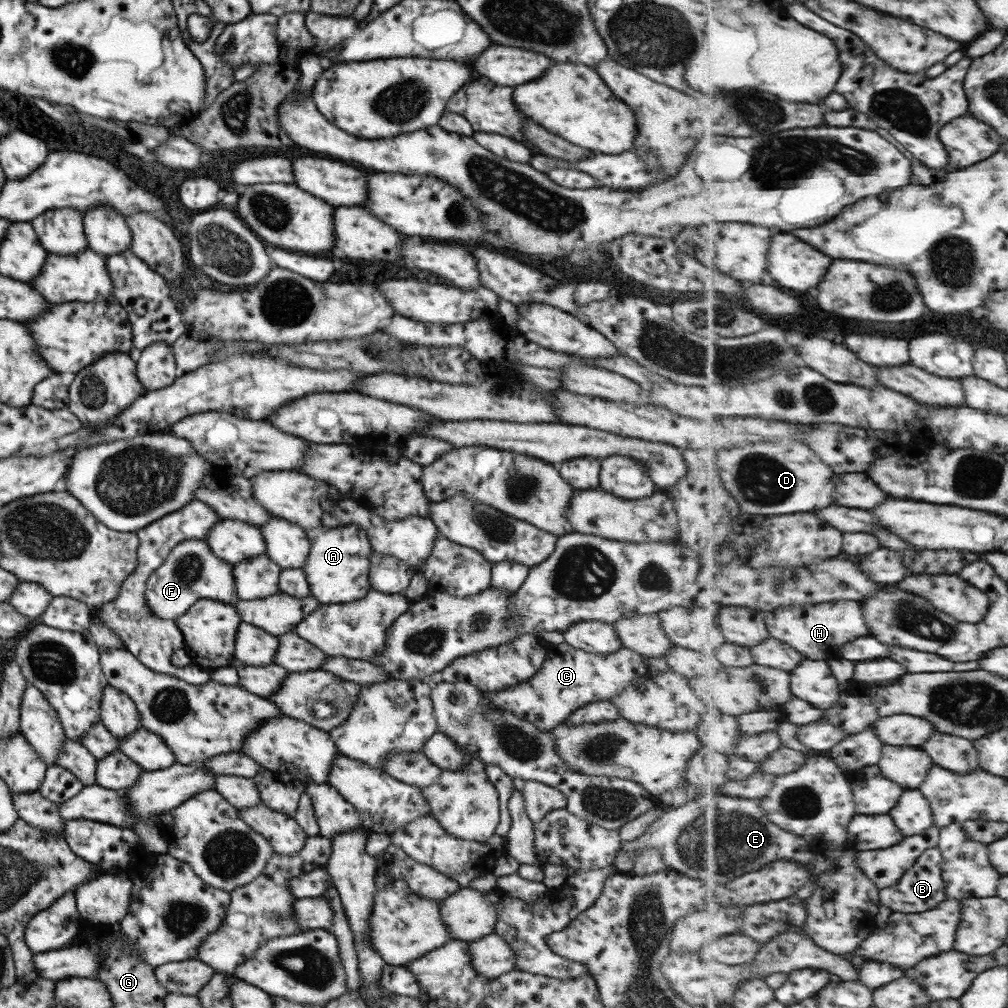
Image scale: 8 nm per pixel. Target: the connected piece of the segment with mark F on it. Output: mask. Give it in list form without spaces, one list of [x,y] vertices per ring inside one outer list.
[[[201,539],[181,541],[169,551],[165,561],[147,577],[144,597],[146,607],[156,617],[169,620],[183,615],[199,599],[231,603],[233,606],[238,601],[232,566],[217,558],[206,541]]]

